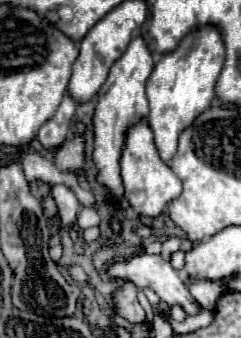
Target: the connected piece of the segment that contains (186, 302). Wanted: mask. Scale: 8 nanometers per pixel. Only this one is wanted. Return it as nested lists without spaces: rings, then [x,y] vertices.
[[[141,254],[131,260],[117,262],[109,268],[109,274],[113,278],[127,278],[137,288],[155,290],[155,294],[167,306],[179,304],[185,310],[185,314],[189,314],[189,316],[199,314],[203,310],[197,304],[197,300],[191,296],[191,292],[185,288],[183,280],[179,278],[179,272],[173,270],[173,266],[167,260],[163,260],[161,256]]]

